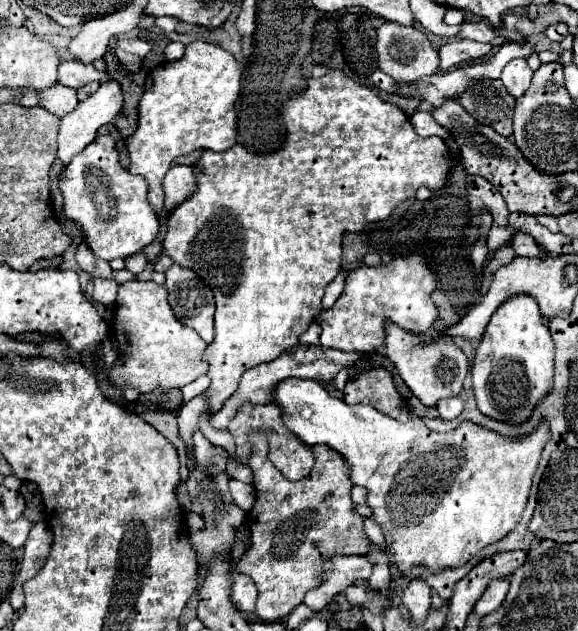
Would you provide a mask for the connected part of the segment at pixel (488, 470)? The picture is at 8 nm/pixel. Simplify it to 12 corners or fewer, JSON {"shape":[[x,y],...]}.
{"shape":[[286,378],[272,402],[368,490],[400,572],[514,530],[548,420],[436,432]]}

